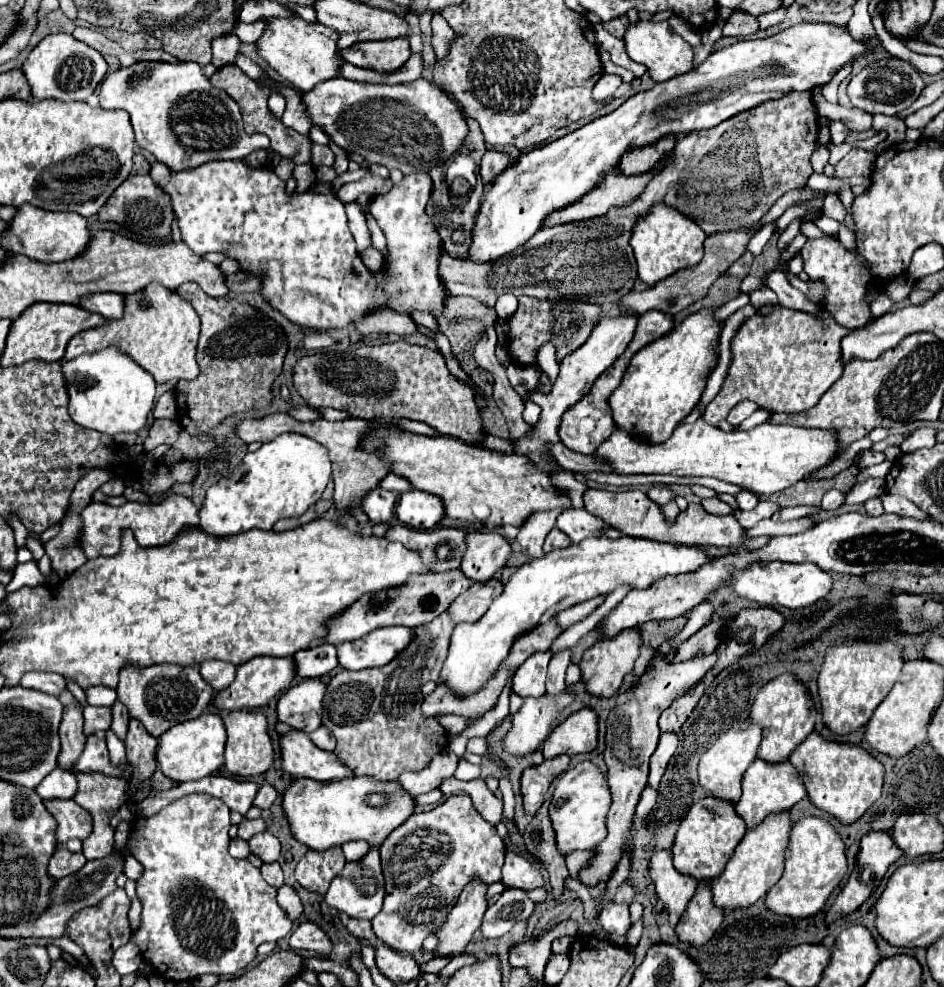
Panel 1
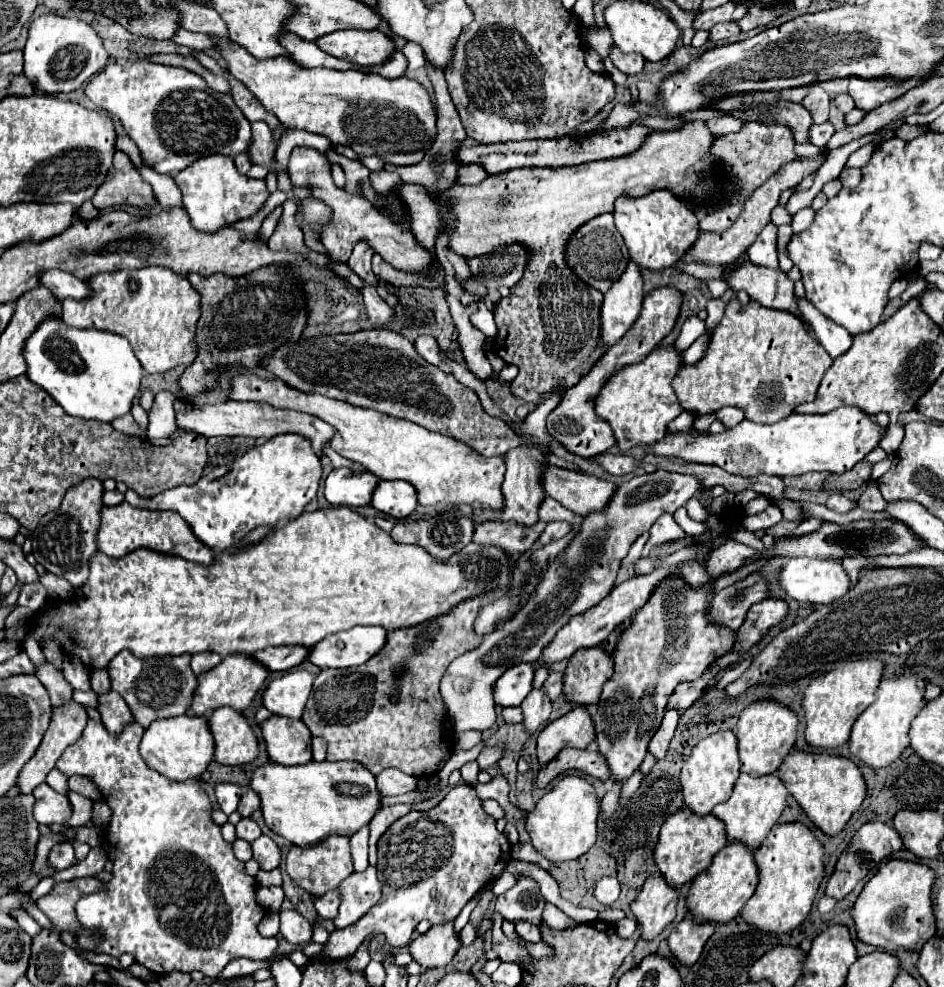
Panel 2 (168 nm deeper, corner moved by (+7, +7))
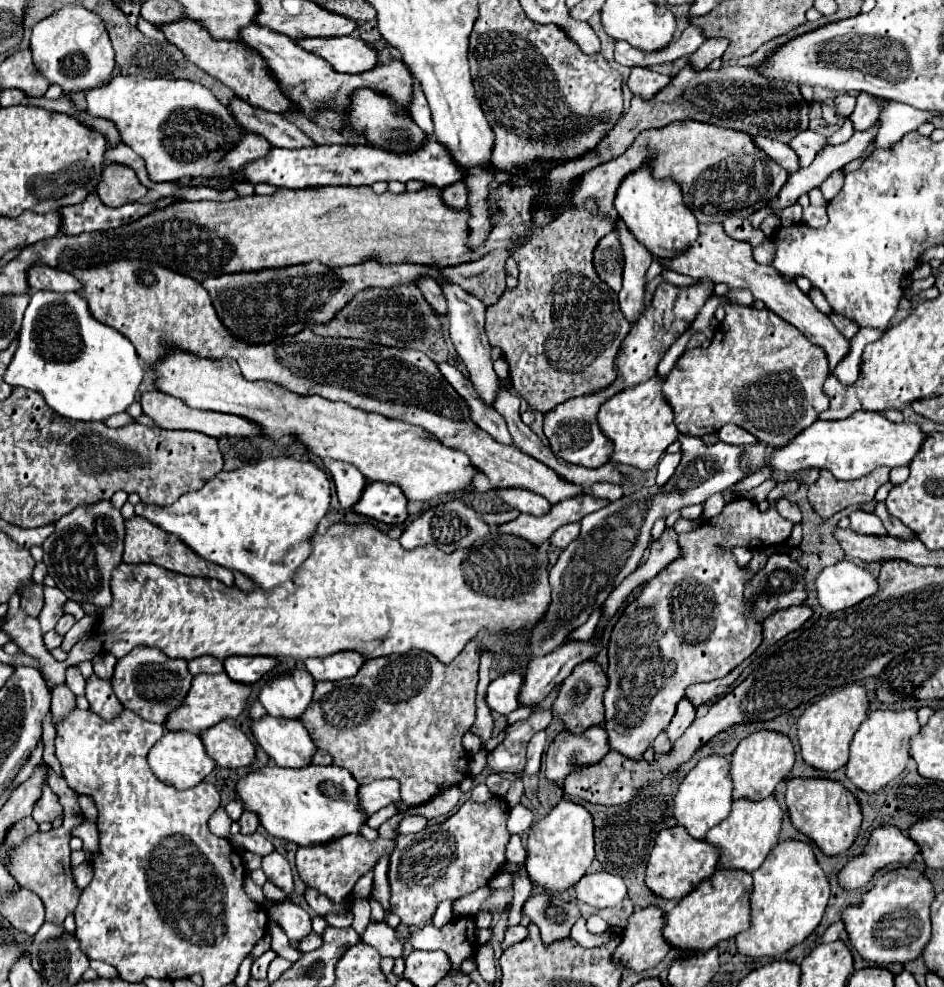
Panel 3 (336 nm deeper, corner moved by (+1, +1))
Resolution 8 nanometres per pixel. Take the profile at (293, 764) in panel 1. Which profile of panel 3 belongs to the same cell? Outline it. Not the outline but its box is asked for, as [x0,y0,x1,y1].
[251,715,317,769]

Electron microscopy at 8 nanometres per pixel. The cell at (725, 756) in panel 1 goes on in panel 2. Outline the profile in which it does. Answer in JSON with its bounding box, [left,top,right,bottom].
[681,731,739,815]

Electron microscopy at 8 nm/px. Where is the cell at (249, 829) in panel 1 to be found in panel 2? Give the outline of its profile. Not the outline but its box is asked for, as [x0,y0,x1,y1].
[235,817,261,843]

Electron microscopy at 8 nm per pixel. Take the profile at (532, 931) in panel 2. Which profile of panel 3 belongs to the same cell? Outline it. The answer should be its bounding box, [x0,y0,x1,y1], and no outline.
[501,925,527,949]

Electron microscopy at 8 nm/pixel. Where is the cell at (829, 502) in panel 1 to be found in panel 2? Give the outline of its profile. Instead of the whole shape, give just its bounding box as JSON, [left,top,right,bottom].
[827,493,855,513]

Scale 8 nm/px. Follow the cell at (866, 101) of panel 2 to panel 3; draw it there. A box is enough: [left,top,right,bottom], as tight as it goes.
[849,93,881,131]

